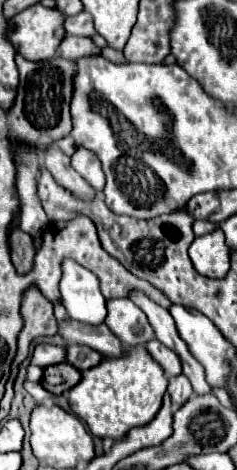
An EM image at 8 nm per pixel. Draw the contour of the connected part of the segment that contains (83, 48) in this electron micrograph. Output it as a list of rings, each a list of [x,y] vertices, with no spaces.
[[[66,35],[58,47],[60,57],[64,59],[78,59],[82,55],[92,55],[92,53],[100,53],[100,49],[88,39],[88,37],[74,37],[74,35]]]

